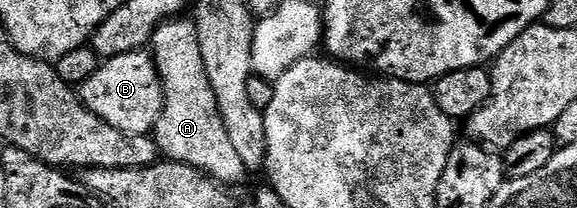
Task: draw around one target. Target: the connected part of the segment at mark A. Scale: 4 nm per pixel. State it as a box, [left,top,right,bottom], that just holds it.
[149,16,249,188]

